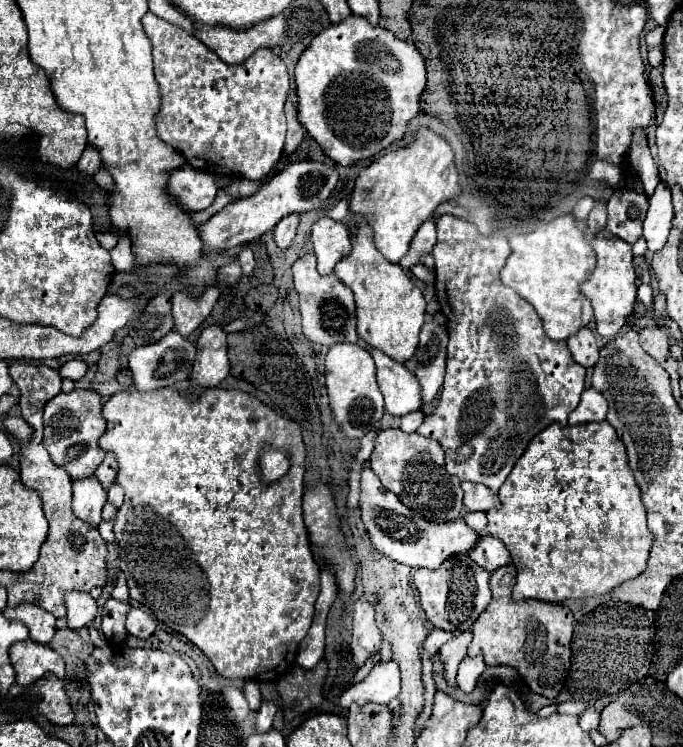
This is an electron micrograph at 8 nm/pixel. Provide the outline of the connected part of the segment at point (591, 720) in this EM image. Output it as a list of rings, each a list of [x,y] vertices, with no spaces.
[[[586,709],[582,715],[580,715],[580,727],[584,729],[584,731],[594,731],[594,729],[598,729],[598,723],[600,723],[600,719],[598,719],[598,713],[596,713],[596,709]]]

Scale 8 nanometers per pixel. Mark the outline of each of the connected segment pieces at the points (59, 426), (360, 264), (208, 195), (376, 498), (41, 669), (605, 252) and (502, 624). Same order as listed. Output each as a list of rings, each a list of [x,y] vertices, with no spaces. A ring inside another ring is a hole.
[[[74,389],[72,393],[60,393],[44,407],[44,447],[54,463],[66,469],[72,479],[90,477],[104,459],[104,451],[98,445],[106,429],[102,417],[102,397],[92,389]]]
[[[356,223],[356,227],[360,231],[356,233],[356,237],[350,237],[352,255],[344,257],[336,265],[334,275],[354,293],[360,339],[364,339],[370,347],[380,349],[394,361],[406,363],[418,347],[418,333],[424,323],[426,303],[422,291],[414,285],[414,281],[400,265],[390,263],[388,259],[384,259],[384,255],[380,255],[380,251],[372,243],[372,229],[368,229],[366,223]]]
[[[184,165],[182,169],[172,171],[168,181],[170,195],[176,195],[180,205],[190,211],[208,209],[216,197],[216,189],[214,175],[198,171],[192,165]]]
[[[366,465],[362,469],[362,479],[360,479],[362,495],[360,495],[360,509],[362,509],[362,521],[366,525],[366,531],[370,533],[372,545],[386,557],[404,563],[408,567],[426,567],[426,569],[436,569],[444,559],[458,555],[458,553],[470,553],[472,547],[476,547],[480,533],[476,533],[464,517],[456,521],[428,521],[422,515],[416,515],[412,509],[404,507],[400,499],[388,491],[376,473]]]
[[[20,641],[10,647],[10,661],[16,671],[18,685],[32,685],[44,673],[64,677],[64,661],[48,645],[36,641]]]
[[[598,235],[594,241],[590,241],[590,245],[594,247],[594,251],[598,255],[598,265],[596,265],[592,277],[582,285],[582,293],[592,301],[598,333],[610,341],[620,331],[620,327],[626,323],[626,319],[634,311],[634,303],[636,303],[636,285],[634,285],[636,273],[632,267],[632,245],[622,239],[604,237],[604,235]]]
[[[512,564],[492,573],[490,577],[492,601],[472,627],[474,639],[468,647],[468,657],[482,655],[486,665],[490,667],[496,667],[496,665],[514,667],[532,693],[552,699],[560,693],[568,677],[574,617],[570,609],[554,603],[542,603],[536,599],[512,601],[516,575],[516,569]]]

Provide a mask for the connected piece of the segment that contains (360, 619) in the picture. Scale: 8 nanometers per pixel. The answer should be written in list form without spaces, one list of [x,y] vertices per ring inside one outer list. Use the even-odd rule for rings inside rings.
[[[358,599],[354,603],[354,633],[352,633],[352,661],[362,667],[368,659],[378,665],[380,659],[380,631],[374,621],[374,609],[370,603]]]

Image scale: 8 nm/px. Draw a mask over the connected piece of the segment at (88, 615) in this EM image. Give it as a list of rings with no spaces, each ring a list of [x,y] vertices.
[[[68,591],[64,595],[66,605],[66,623],[70,629],[88,627],[96,615],[96,601],[86,591]]]

